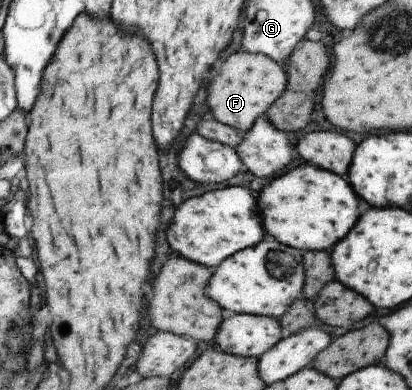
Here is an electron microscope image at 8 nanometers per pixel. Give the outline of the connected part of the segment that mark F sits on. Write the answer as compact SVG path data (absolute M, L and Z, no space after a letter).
M240 50L240 53L235 52L224 61L222 71L211 81L207 103L210 103L212 113L218 121L246 133L260 116L266 115L275 105L284 91L286 80L281 65L271 57Z

